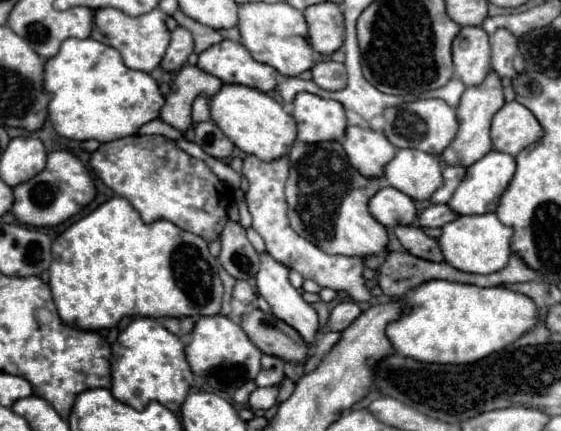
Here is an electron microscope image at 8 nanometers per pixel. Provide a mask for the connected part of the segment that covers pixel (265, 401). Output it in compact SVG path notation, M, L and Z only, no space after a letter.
M274 385L274 387L258 387L250 393L250 401L248 401L248 407L252 411L266 411L270 407L276 405L276 397L278 397L278 389L280 385Z

